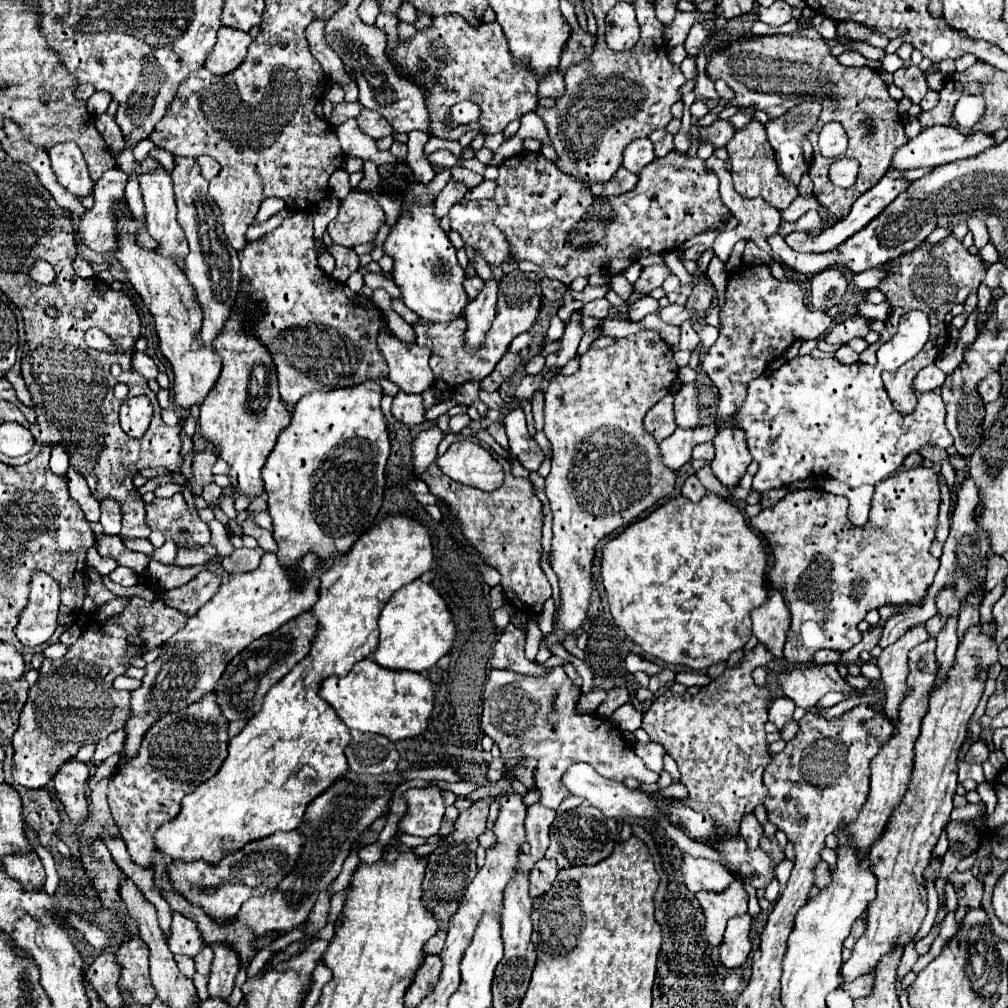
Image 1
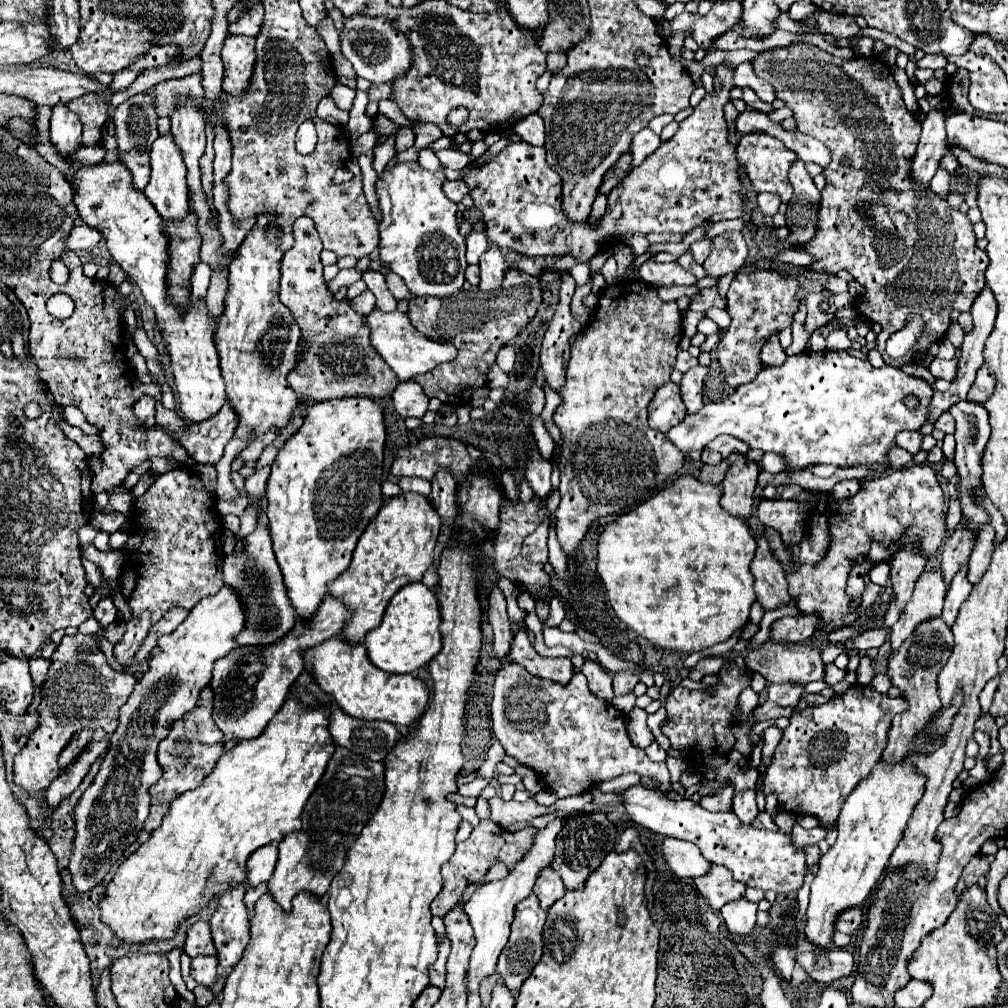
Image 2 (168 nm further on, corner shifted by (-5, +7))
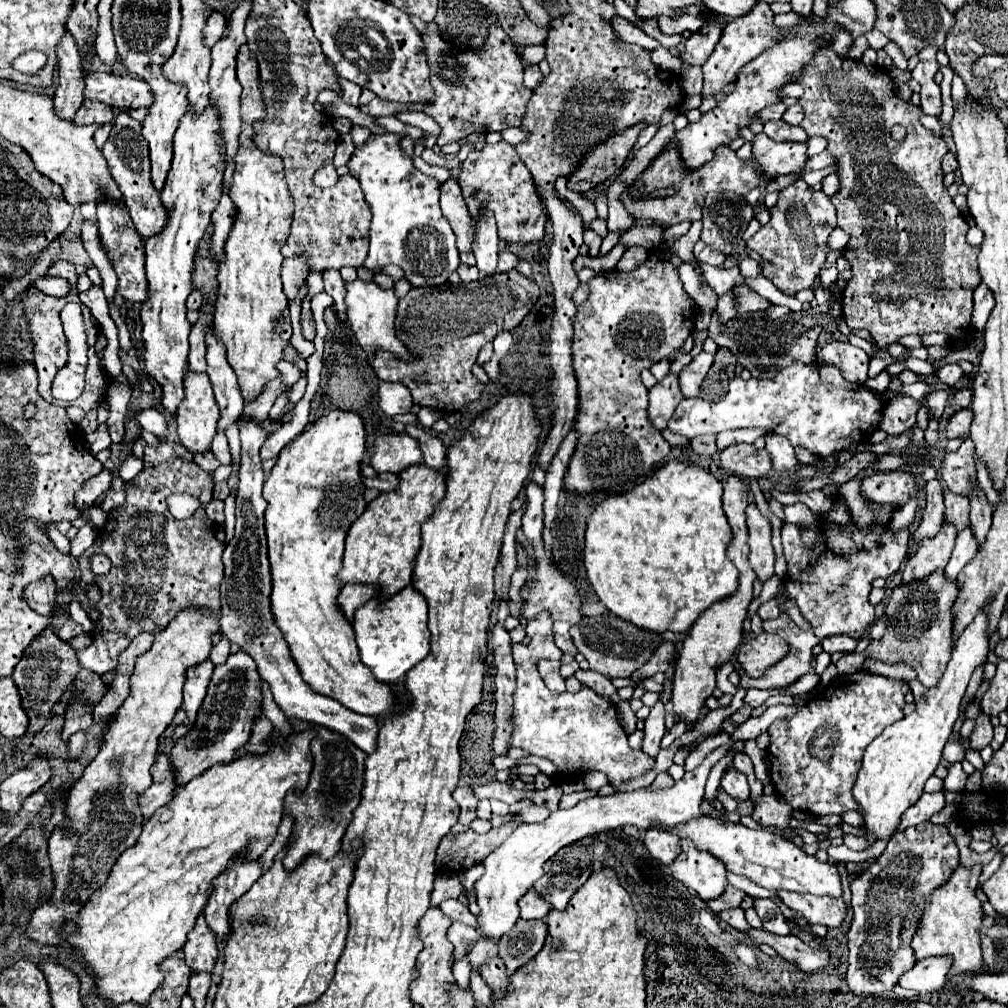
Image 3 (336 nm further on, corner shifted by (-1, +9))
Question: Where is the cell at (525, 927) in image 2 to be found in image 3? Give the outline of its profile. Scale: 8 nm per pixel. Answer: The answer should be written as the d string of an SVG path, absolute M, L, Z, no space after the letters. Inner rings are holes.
M519 918L515 926L499 942L499 958L505 962L507 974L527 964L541 948L547 936L545 920L523 920Z

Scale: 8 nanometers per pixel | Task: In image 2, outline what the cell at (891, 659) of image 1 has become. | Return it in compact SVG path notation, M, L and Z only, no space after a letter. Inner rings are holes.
M941 568L925 570L919 576L913 596L905 602L899 620L889 628L891 650L897 650L923 620L941 614L945 592L947 588L945 580L941 578Z

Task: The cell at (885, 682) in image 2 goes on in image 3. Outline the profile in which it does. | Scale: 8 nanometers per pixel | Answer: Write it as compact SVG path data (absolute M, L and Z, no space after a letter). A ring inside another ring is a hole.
M977 614L971 626L965 628L961 638L957 640L957 646L953 648L951 660L937 688L923 688L917 680L907 682L915 696L917 708L913 710L913 714L887 726L883 734L867 746L863 766L853 786L853 798L859 806L859 814L865 820L865 824L859 826L859 830L865 832L863 838L867 840L869 848L877 840L889 840L897 832L901 816L919 800L927 778L935 772L941 760L941 750L949 740L953 724L959 716L959 704L969 684L969 678L979 664L987 662L989 640L985 634L985 626L985 614Z

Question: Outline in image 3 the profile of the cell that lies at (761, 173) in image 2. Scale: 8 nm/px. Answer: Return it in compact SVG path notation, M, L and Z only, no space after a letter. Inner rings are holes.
M757 134L753 140L753 162L763 170L767 178L797 172L805 166L807 144L797 142L775 142L765 134Z

